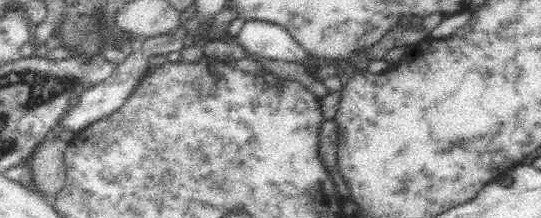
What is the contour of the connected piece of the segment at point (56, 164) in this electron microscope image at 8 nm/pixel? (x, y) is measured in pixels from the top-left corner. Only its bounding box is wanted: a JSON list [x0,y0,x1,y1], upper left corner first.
[29,138,67,196]

